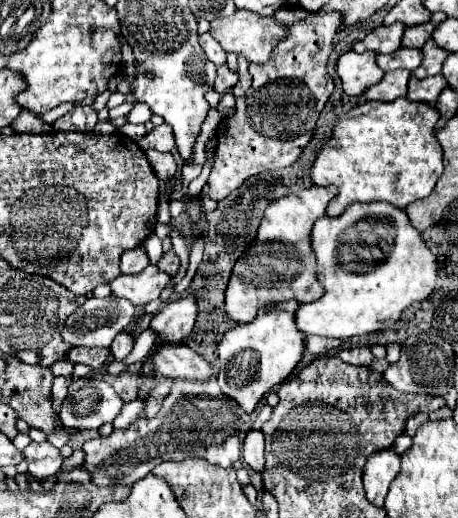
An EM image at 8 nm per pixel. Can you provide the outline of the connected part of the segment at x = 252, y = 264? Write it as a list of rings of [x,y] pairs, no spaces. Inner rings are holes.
[[[311,186],[297,194],[273,200],[267,206],[257,236],[249,244],[247,252],[237,260],[225,290],[225,312],[233,322],[247,324],[259,310],[273,304],[287,300],[303,304],[313,302],[323,294],[323,286],[319,286],[315,278],[315,256],[311,254],[309,240],[313,222],[325,216],[325,208],[335,194],[337,190],[333,188]]]

